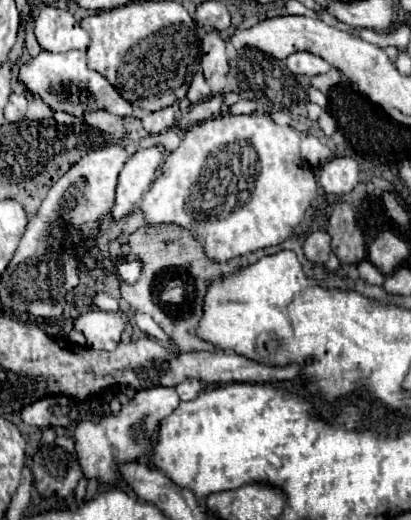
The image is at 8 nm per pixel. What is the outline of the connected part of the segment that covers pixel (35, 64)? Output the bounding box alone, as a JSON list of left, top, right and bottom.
[20,50,134,118]

